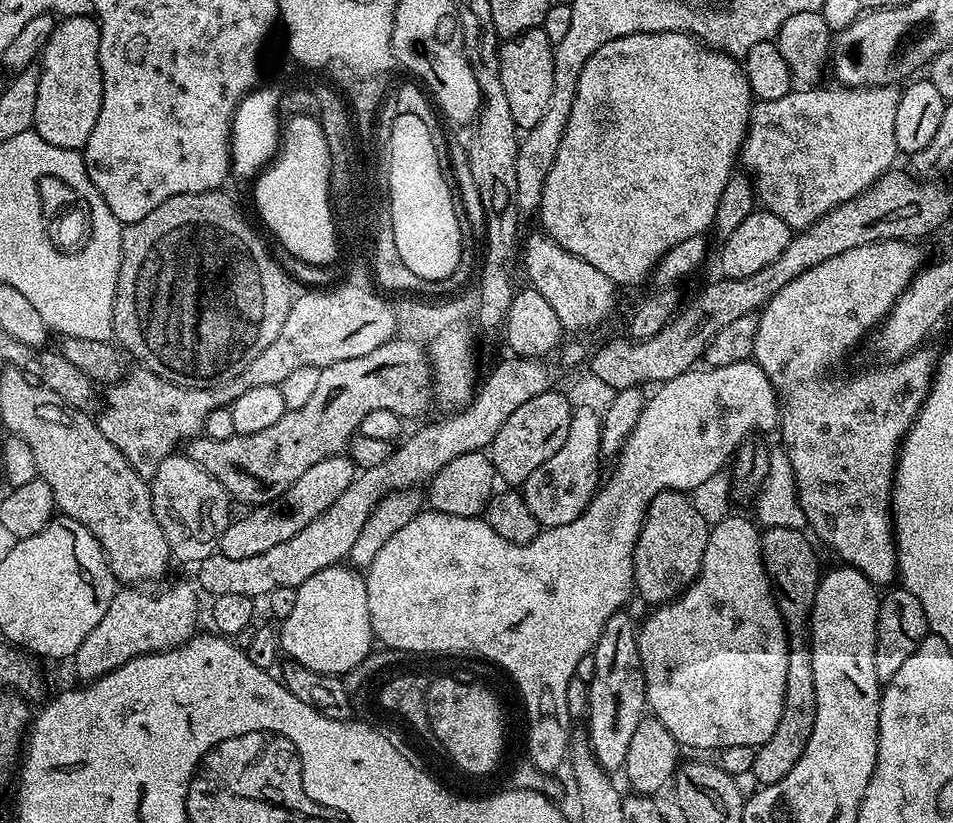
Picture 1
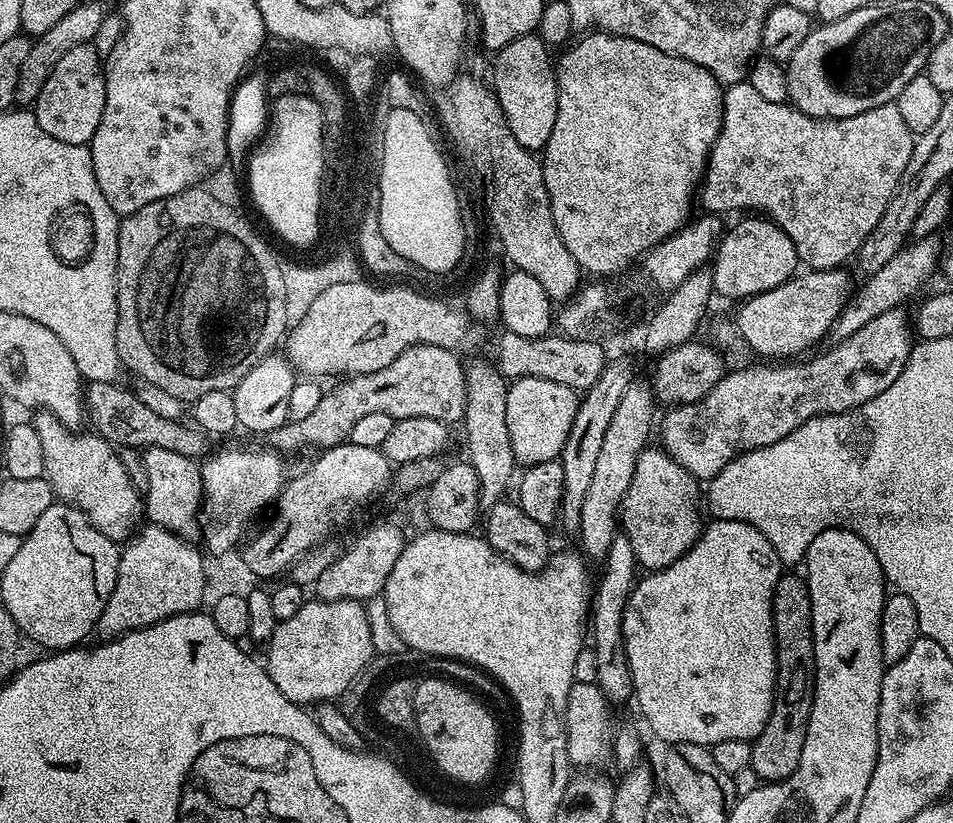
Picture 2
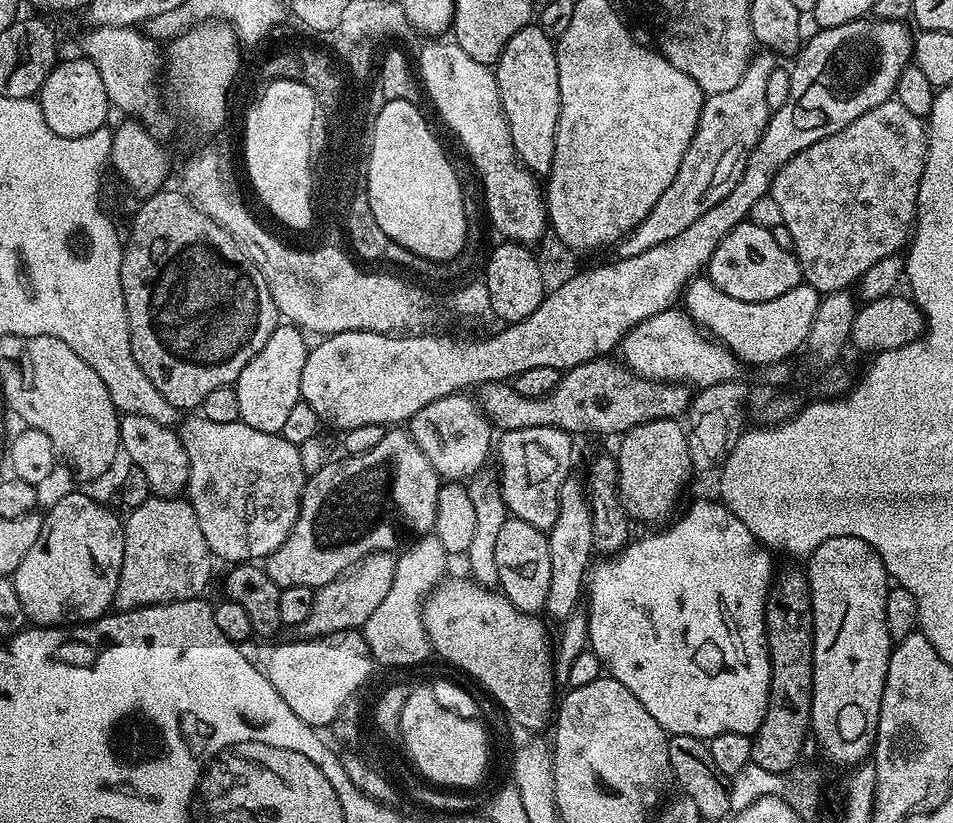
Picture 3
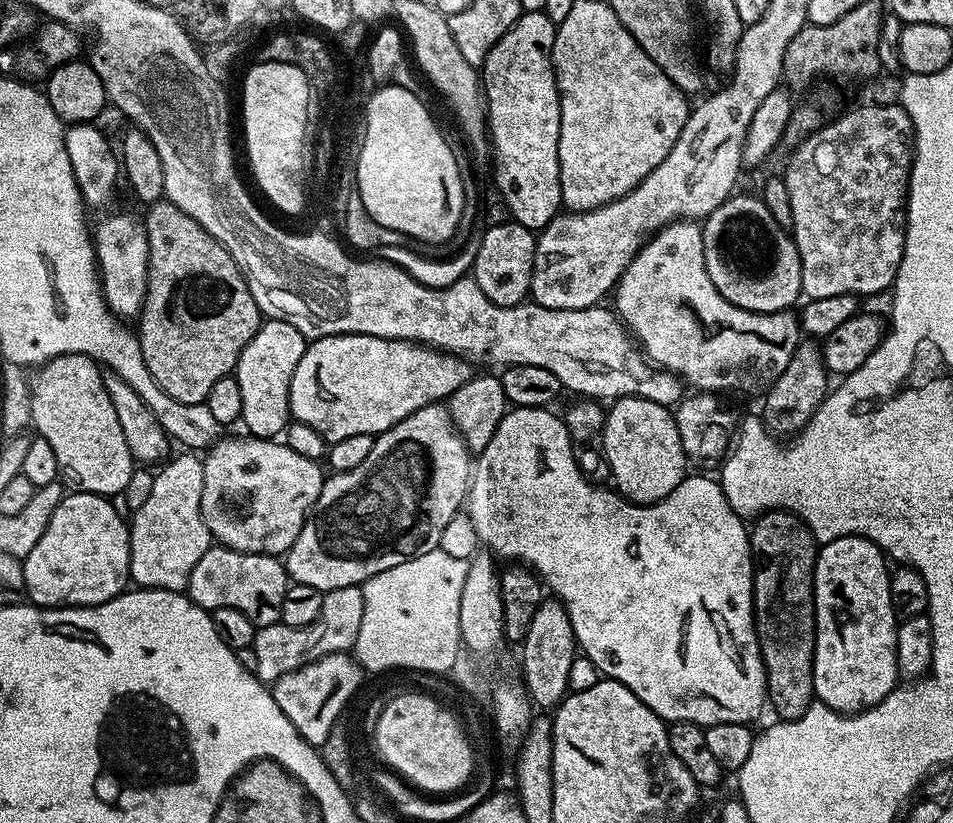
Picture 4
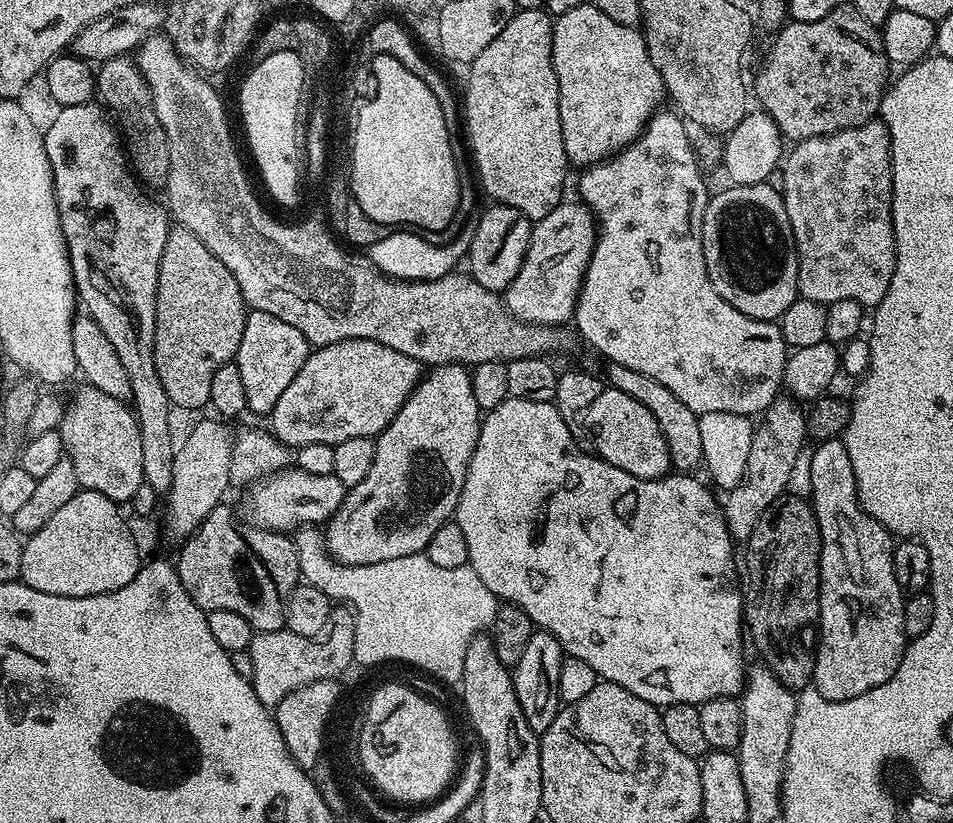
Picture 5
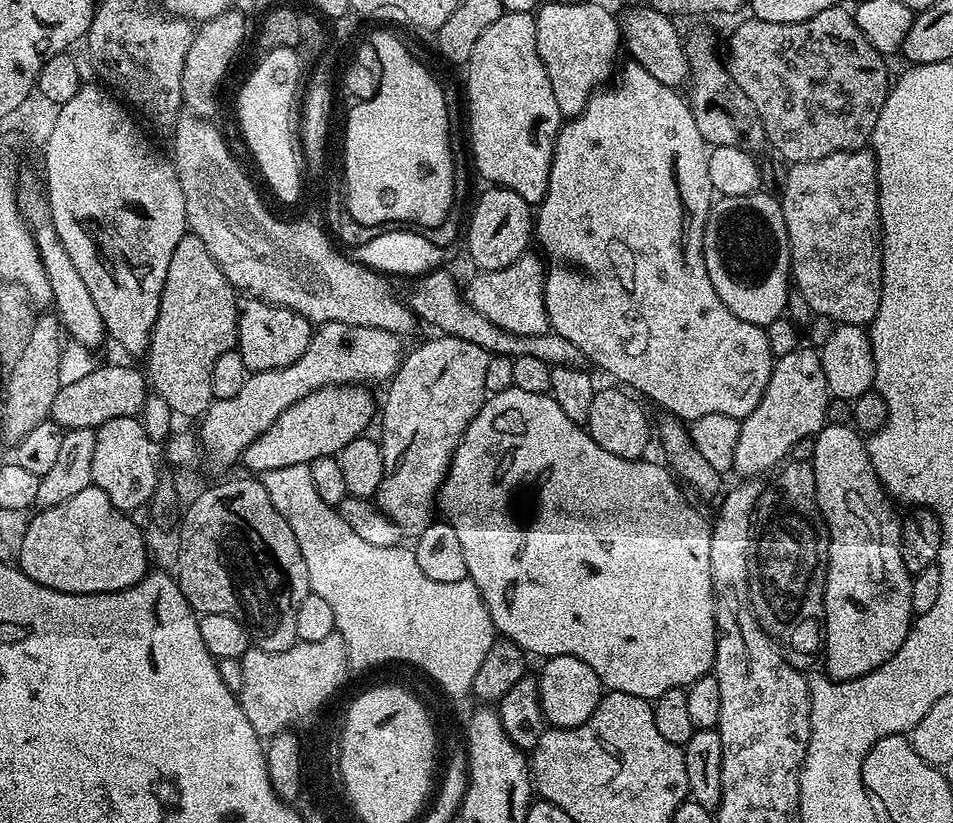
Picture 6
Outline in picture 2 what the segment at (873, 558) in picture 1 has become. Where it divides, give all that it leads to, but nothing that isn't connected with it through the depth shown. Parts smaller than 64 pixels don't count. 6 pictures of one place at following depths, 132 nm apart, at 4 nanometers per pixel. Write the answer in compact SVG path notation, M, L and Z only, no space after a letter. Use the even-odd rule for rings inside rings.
M843 267L808 270L787 280L774 290L750 296L739 305L740 313L734 323L740 330L745 345L760 358L800 358L807 348L827 337L832 323L838 318L850 297L848 276ZM776 356L776 357L772 357Z

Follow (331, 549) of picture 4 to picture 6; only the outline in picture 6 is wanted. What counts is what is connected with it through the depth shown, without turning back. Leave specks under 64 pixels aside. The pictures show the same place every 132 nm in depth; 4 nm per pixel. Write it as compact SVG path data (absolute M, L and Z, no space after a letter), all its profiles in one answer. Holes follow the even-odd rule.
M436 334L433 337L433 340L428 340L425 344L418 345L409 356L407 353L401 359L399 368L397 368L396 373L393 374L390 383L387 385L387 388L389 387L388 397L382 400L382 411L378 416L378 424L381 424L378 439L382 450L384 477L382 478L382 486L378 486L376 491L374 503L380 509L380 512L386 514L386 518L393 520L400 528L401 533L404 534L408 534L408 532L419 534L422 530L426 530L428 524L433 523L432 508L434 512L434 505L440 495L440 488L444 485L448 468L452 465L454 450L458 446L466 426L470 426L470 422L476 417L478 410L483 406L486 399L486 365L490 363L490 354L486 350L482 350L482 346L474 346L474 342L466 342L462 338L454 338L443 334Z

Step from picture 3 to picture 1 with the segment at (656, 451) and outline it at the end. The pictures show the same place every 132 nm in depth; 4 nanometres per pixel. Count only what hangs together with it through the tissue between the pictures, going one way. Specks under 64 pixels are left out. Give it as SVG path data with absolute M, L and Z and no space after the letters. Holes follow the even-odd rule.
M663 492L652 500L634 546L634 592L648 606L659 606L682 595L696 581L706 554L710 526L683 492Z

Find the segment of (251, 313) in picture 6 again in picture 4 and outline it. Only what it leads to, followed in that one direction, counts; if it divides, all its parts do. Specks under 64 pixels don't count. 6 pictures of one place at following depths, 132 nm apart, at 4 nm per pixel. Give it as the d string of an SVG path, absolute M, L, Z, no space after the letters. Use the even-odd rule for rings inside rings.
M265 319L260 328L246 342L238 358L234 375L238 390L242 394L242 414L240 420L245 424L247 435L256 436L259 440L270 440L279 437L290 423L290 378L302 362L306 347L306 338L290 322Z

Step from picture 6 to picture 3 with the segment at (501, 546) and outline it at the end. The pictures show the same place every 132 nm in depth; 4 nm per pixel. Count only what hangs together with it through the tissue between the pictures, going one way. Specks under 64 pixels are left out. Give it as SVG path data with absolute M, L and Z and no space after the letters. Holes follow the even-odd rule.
M534 426L522 430L510 430L499 437L500 476L498 472L498 483L500 497L504 499L504 504L508 507L511 515L517 516L519 520L531 521L535 528L541 530L552 527L560 502L560 491L564 483L570 479L571 472L568 471L572 468L572 440L573 437L569 433L550 426ZM719 499L696 500L682 512L664 526L669 528L661 527L659 530L649 531L652 532L649 536L644 536L641 540L633 539L615 559L600 558L591 565L586 576L588 648L599 658L603 671L622 682L622 686L626 686L626 690L630 690L630 694L634 694L634 698L638 698L638 702L646 706L650 718L654 718L654 722L658 722L658 726L662 726L662 730L669 736L697 736L705 742L714 739L718 734L746 734L753 737L762 726L768 709L770 658L764 611L768 587L772 585L774 575L773 553L761 544L757 536L750 534L746 526L742 526L742 522L738 522L738 518L734 518L732 511Z

